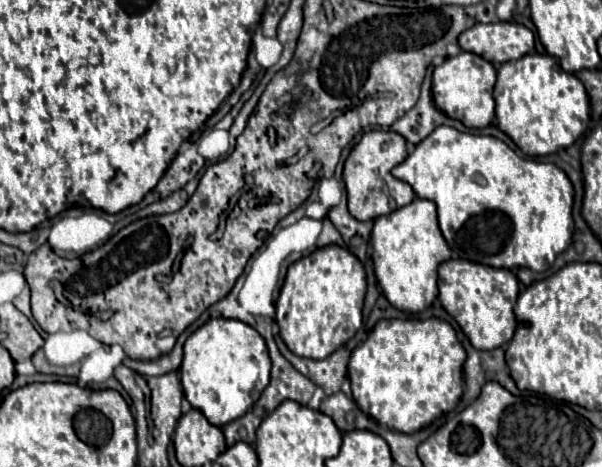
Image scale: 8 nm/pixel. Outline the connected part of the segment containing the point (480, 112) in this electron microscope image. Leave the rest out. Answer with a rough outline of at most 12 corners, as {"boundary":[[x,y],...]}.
{"boundary":[[461,51],[435,67],[435,105],[465,127],[495,119],[495,67]]}

